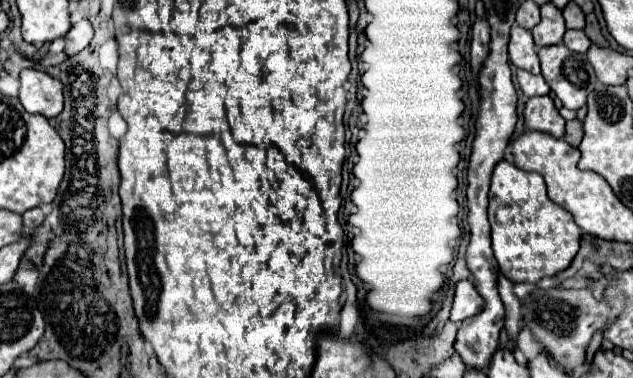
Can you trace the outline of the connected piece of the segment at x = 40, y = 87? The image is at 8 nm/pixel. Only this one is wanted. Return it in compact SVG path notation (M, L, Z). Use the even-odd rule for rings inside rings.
M42 70L20 72L20 102L30 114L54 118L62 112L62 82Z

